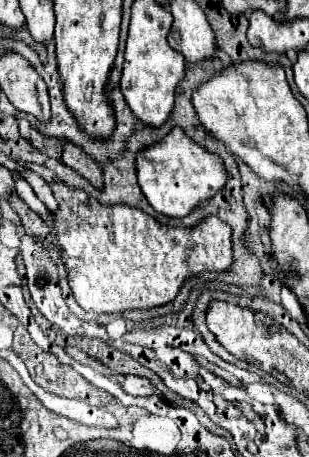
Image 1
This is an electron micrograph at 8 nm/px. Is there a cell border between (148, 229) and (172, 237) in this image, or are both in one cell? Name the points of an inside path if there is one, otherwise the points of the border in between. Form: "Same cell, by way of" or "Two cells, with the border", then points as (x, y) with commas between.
Same cell, by way of (160, 237)

